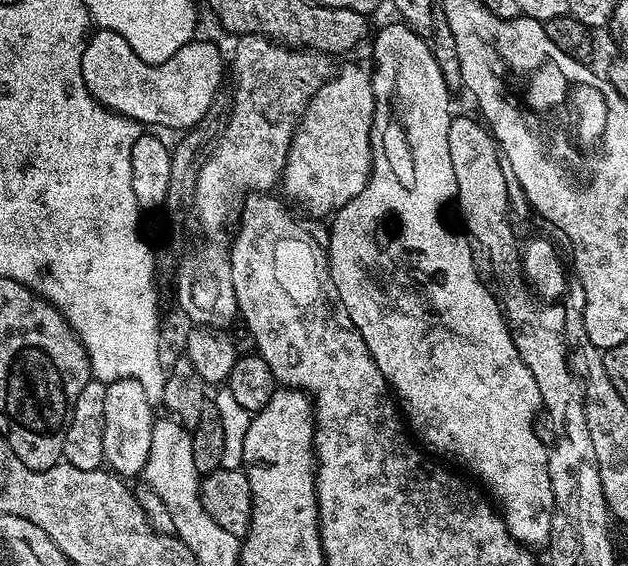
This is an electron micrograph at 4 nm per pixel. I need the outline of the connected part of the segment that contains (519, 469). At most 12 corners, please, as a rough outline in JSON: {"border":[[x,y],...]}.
{"border":[[373,43],[373,165],[331,281],[412,434],[530,549],[539,385],[457,198],[451,88]]}

